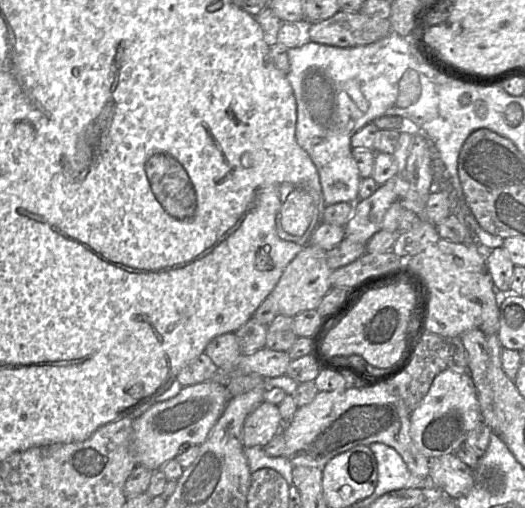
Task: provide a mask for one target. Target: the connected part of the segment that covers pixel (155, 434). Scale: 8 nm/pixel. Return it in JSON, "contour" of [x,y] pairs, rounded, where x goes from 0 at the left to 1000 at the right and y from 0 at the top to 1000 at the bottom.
{"contour":[[[396,748],[352,760],[333,781],[291,795],[253,829],[253,882],[261,913],[295,929],[333,902],[349,876],[383,876],[438,785],[432,758]]]}

